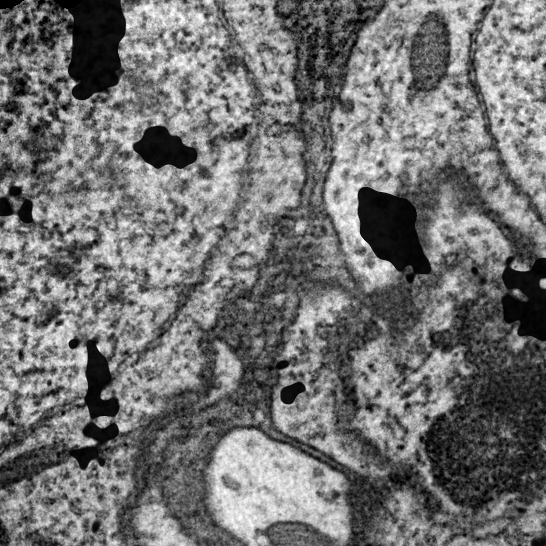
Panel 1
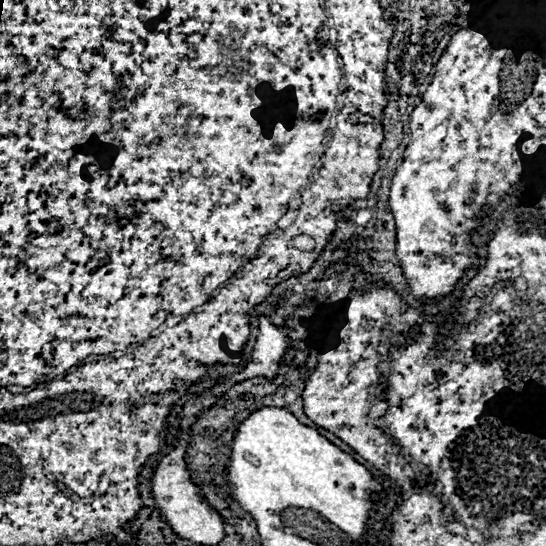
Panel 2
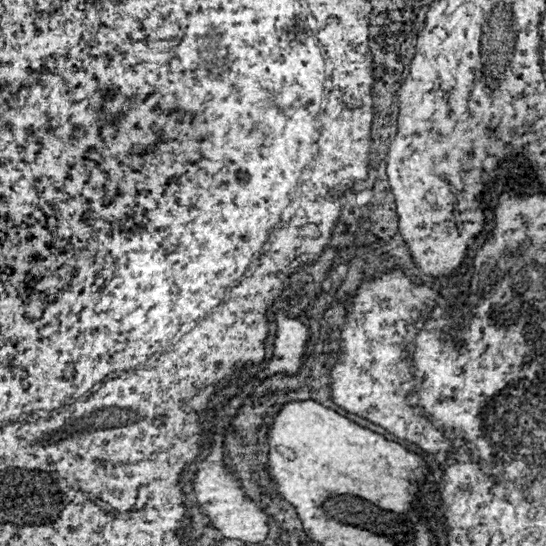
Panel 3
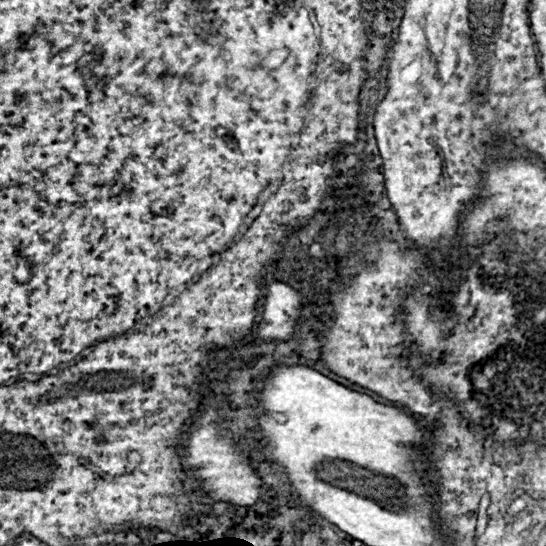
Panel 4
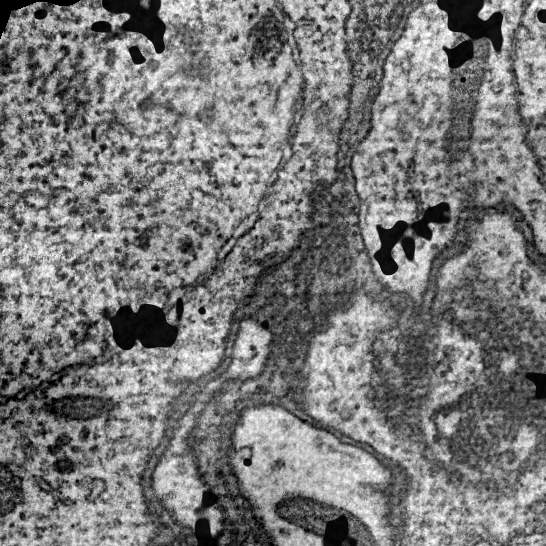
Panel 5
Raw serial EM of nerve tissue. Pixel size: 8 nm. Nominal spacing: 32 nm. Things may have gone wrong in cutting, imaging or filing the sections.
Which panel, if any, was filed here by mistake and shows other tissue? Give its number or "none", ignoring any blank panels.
none

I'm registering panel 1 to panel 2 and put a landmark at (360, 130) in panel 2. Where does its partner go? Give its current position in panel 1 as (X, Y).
(284, 141)

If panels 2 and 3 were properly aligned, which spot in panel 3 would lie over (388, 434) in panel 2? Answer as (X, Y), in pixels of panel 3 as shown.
(416, 410)

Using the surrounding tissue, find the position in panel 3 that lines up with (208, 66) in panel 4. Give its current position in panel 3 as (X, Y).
(221, 103)

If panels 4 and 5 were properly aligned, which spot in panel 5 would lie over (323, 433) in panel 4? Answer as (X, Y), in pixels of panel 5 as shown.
(285, 470)

